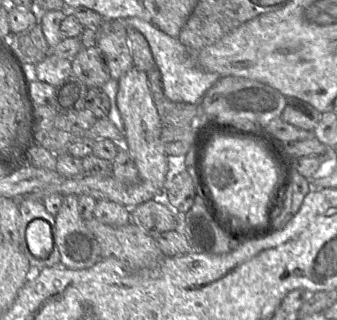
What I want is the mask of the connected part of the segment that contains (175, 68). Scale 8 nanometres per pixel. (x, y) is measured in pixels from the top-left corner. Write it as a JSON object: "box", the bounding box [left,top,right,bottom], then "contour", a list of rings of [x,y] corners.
{"box":[113,17,221,104],"contour":[[[137,17],[115,19],[113,22],[124,24],[126,29],[133,27],[145,37],[161,73],[164,94],[169,100],[199,104],[206,91],[221,78],[218,73],[200,68],[196,64],[196,52],[184,46],[178,38],[171,37],[158,29],[152,22],[146,22]]]}

